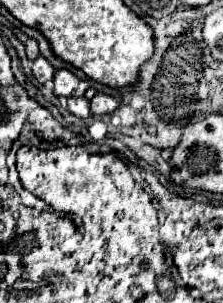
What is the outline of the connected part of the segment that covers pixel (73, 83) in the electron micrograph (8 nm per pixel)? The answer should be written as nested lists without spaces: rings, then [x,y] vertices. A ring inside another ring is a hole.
[[[61,68],[55,72],[55,96],[83,96],[89,88],[89,82],[79,80],[73,72]]]

